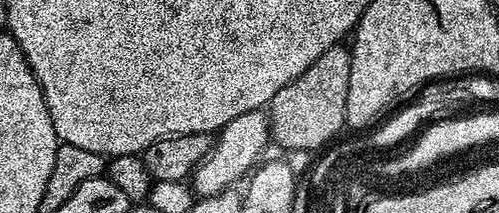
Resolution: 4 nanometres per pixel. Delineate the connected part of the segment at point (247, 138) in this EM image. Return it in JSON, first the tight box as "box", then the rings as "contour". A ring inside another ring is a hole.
{"box":[189,110,271,197],"contour":[[[266,110],[250,111],[241,113],[241,117],[233,117],[233,121],[225,124],[223,130],[214,136],[211,151],[194,168],[189,179],[194,194],[202,197],[234,188],[239,183],[238,179],[242,180],[264,158],[263,150],[270,139],[271,125]]]}

